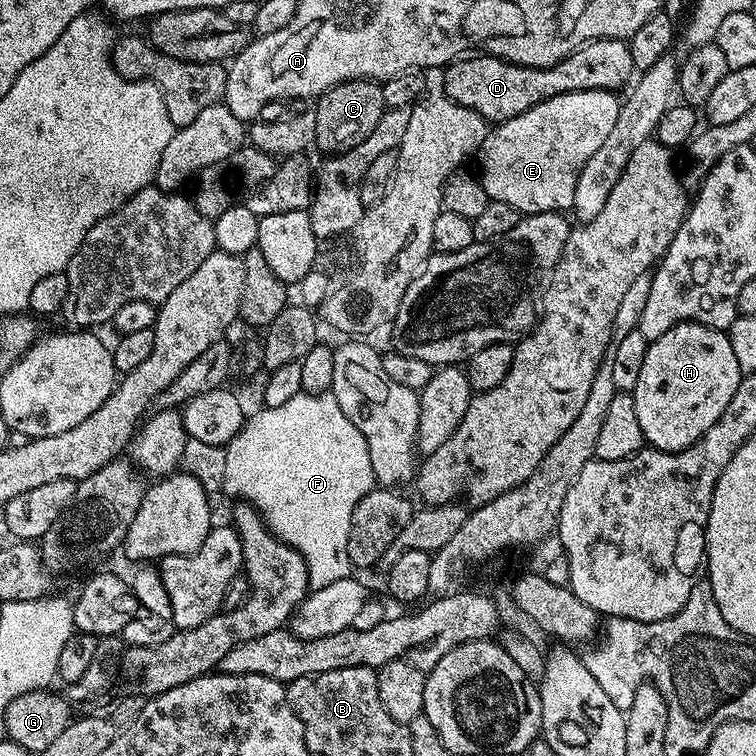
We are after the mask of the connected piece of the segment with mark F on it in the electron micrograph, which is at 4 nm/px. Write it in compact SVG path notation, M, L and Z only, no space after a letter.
M331 391L321 392L318 396L301 394L290 398L290 402L285 402L282 406L274 406L273 408L261 407L259 411L260 413L257 416L249 415L245 419L240 433L225 447L226 472L223 491L236 496L232 498L239 498L241 501L247 502L252 507L257 508L260 511L260 515L264 517L264 520L268 524L268 529L282 543L288 544L291 548L297 548L300 551L302 558L306 562L309 589L330 586L330 582L338 582L342 578L352 576L354 569L350 562L350 554L348 553L348 535L350 534L350 526L352 525L354 506L366 493L373 491L374 485L377 483L375 474L371 470L370 454L367 452L366 438L359 432L358 427L354 426L353 422L350 422L348 418L343 416L343 412L339 409L338 402L332 396Z

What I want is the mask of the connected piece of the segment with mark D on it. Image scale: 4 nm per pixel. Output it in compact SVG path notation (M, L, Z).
M618 39L590 40L571 52L565 60L560 60L549 68L528 68L525 64L501 60L499 56L472 54L447 65L442 75L443 95L447 99L474 110L483 120L503 122L518 114L526 114L526 110L558 94L590 90L610 92L620 90L620 87L623 89L633 79L634 69L627 43Z

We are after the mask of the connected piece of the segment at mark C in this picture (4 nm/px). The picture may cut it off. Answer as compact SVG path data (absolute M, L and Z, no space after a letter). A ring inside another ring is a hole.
M347 80L341 84L336 84L330 90L326 90L320 96L315 97L314 104L316 104L314 105L315 147L321 148L324 154L354 150L354 146L358 146L358 142L363 142L374 131L374 126L378 126L378 122L386 110L380 84L375 80Z

